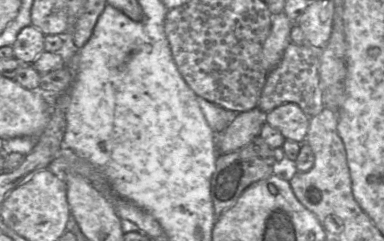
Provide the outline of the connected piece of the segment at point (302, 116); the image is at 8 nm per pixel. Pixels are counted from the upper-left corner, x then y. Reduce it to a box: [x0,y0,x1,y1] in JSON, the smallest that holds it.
[265,102,310,144]

